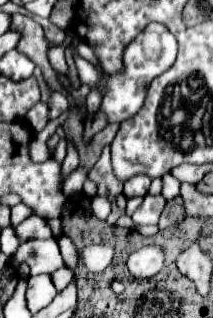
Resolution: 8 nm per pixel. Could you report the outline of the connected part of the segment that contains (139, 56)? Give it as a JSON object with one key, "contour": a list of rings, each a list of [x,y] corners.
{"contour":[[[149,24],[129,44],[129,48],[123,54],[125,74],[113,74],[102,77],[95,66],[91,66],[91,63],[73,54],[81,82],[91,84],[91,89],[99,88],[103,93],[101,110],[107,114],[109,122],[123,122],[129,116],[133,116],[143,106],[143,100],[145,100],[145,94],[147,94],[147,84],[155,76],[159,76],[161,72],[165,72],[167,68],[171,68],[171,64],[175,62],[175,56],[177,56],[177,40],[175,40],[175,36],[171,32],[167,32],[167,28],[163,24]]]}

